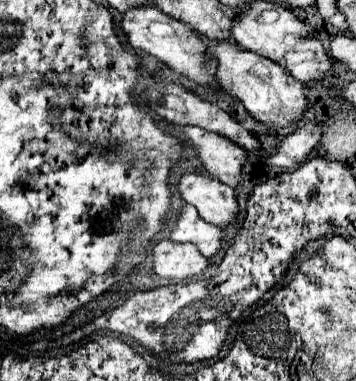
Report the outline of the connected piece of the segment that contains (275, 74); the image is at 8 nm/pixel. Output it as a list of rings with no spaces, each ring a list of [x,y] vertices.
[[[198,36],[198,38],[204,38],[206,62],[210,58],[218,62],[214,74],[216,82],[222,86],[222,90],[228,96],[238,98],[256,120],[272,126],[288,126],[302,114],[302,110],[308,104],[304,96],[304,86],[298,80],[294,80],[294,76],[290,78],[286,68],[250,50],[242,50],[242,46],[236,42],[206,40],[206,36]]]

